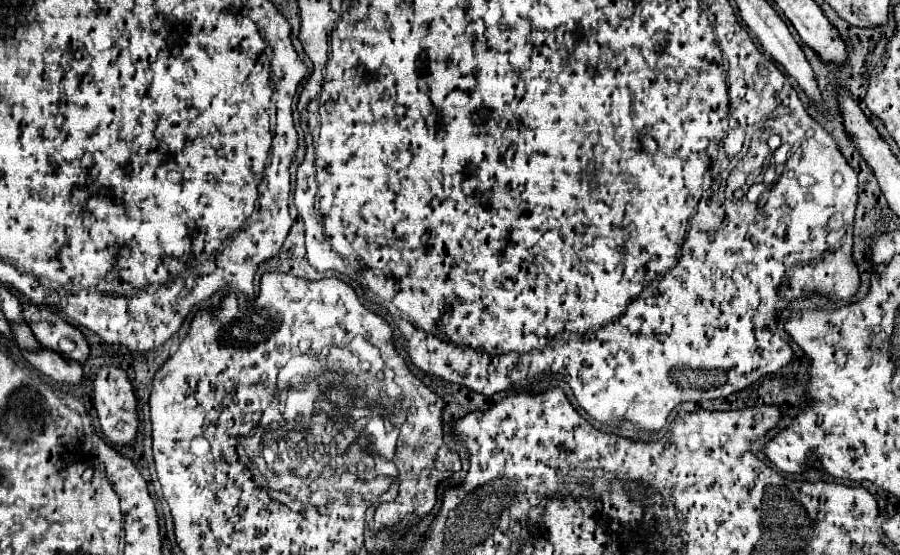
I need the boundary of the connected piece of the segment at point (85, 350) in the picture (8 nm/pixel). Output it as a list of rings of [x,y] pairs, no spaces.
[[[23,304],[23,320],[33,330],[33,336],[41,346],[47,346],[65,358],[85,362],[89,356],[89,346],[75,326],[61,320],[57,314],[47,308],[39,308],[33,304]]]

